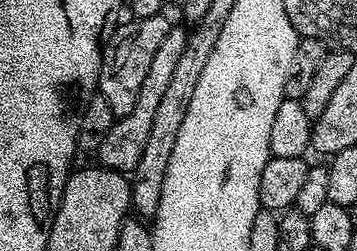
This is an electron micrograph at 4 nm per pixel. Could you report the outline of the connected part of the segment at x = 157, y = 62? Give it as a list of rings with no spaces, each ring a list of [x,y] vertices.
[[[180,26],[172,27],[170,34],[166,34],[166,38],[162,38],[162,46],[158,46],[158,51],[150,62],[150,71],[142,82],[142,90],[138,90],[138,102],[134,102],[134,110],[130,110],[128,116],[119,117],[113,123],[110,134],[106,134],[106,138],[102,138],[98,159],[100,159],[99,163],[103,167],[115,172],[130,174],[138,166],[138,161],[142,159],[142,153],[146,147],[146,141],[150,138],[150,126],[154,122],[154,110],[158,110],[166,86],[174,74],[174,66],[177,65],[178,58],[181,57],[187,41],[188,32],[185,29],[180,29]]]

